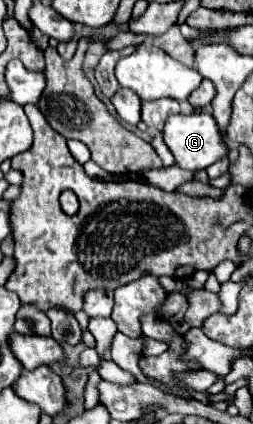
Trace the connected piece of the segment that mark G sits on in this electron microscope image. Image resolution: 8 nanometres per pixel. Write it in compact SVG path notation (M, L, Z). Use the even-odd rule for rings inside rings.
M207 110L201 114L171 116L163 128L163 140L169 146L169 150L173 152L177 166L181 166L183 170L191 170L191 172L203 170L203 168L209 168L211 164L219 162L221 158L229 158L229 146L225 142L225 136L219 130L213 114Z

